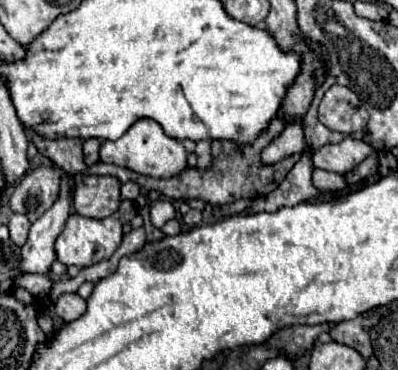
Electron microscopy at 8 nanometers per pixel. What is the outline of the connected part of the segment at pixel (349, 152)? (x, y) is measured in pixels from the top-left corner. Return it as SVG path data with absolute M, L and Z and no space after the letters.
M345 137L341 143L331 143L315 151L313 163L317 169L325 169L333 173L347 173L371 153L373 153L373 147L369 143L353 139L353 137Z

